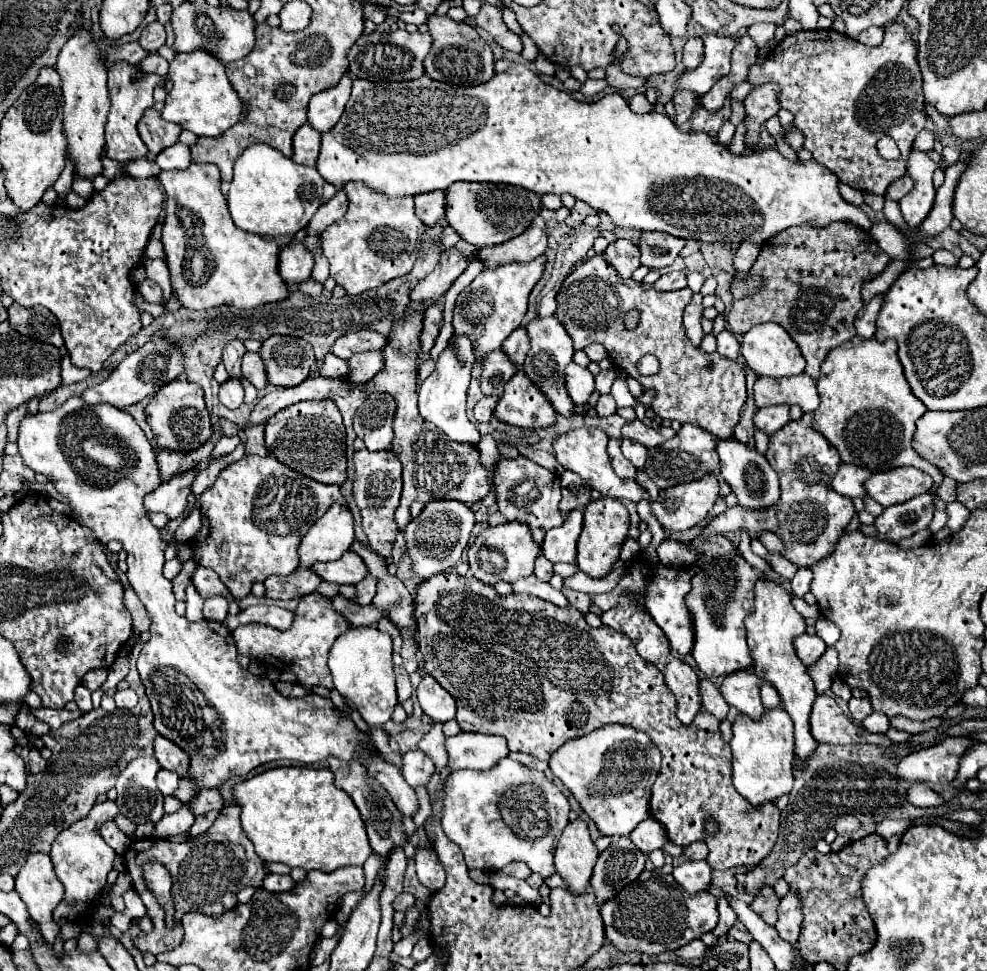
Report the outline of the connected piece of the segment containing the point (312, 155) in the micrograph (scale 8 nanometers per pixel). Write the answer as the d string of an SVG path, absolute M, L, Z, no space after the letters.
M301 125L293 137L293 161L305 167L315 167L315 161L319 157L321 147L321 135L309 125Z

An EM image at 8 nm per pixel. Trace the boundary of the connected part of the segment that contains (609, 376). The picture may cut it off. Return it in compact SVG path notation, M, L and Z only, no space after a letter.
M607 369L607 371L601 371L597 377L595 377L595 387L599 389L599 393L609 393L613 381L615 381L615 371L613 369Z

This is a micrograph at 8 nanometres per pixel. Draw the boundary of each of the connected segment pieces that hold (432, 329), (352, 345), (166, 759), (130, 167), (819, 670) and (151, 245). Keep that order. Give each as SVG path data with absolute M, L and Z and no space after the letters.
M429 305L425 309L425 319L423 319L423 331L421 331L421 359L429 359L429 351L435 345L435 339L439 335L443 323L443 313L437 305Z
M357 331L357 333L347 333L345 337L339 337L333 345L333 353L341 359L349 359L355 353L365 353L365 351L383 351L387 343L387 337L375 331Z
M157 735L153 747L155 747L155 759L163 769L173 769L179 777L185 777L189 769L189 757L175 743Z
M135 159L123 165L123 173L131 177L157 177L159 169L157 169L157 163L151 163L147 159Z
M827 647L821 659L809 667L809 675L815 683L816 693L825 693L831 687L835 673L837 673L837 649Z
M149 239L147 247L145 247L145 255L147 255L149 259L155 259L155 257L165 259L165 251L163 251L161 241L159 241L159 239Z

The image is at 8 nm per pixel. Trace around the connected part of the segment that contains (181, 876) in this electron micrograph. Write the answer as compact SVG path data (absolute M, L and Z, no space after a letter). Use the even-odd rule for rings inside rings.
M231 805L231 807L223 807L217 821L199 837L193 839L193 835L183 841L183 843L171 843L167 839L157 839L157 837L149 837L149 839L135 839L131 841L129 849L125 851L123 859L125 859L125 867L133 879L133 889L135 893L141 897L141 901L147 907L147 915L153 921L153 931L151 933L139 933L139 937L133 939L133 947L139 953L165 953L175 949L177 945L181 945L181 917L189 911L199 911L205 915L221 915L229 909L233 909L237 905L237 893L245 887L257 887L261 889L263 879L271 873L267 869L267 863L261 861L261 857L257 857L253 843L245 837L245 831L239 825L239 813L241 807L239 805ZM149 859L157 859L163 865L167 865L167 869L171 871L173 877L173 899L175 899L175 927L167 929L165 925L165 911L159 907L159 903L155 901L155 897L151 895L151 891L145 887L141 865Z

